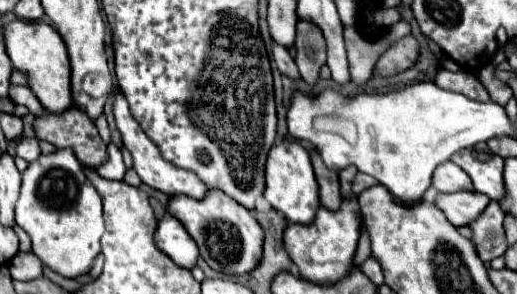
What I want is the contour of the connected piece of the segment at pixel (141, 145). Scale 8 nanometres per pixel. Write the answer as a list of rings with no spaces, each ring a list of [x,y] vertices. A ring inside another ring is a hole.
[[[120,91],[114,97],[114,119],[116,119],[116,127],[120,129],[124,147],[130,151],[130,155],[134,159],[134,169],[136,169],[138,177],[142,179],[142,183],[146,183],[146,185],[150,185],[154,189],[160,189],[162,193],[166,193],[170,197],[174,197],[174,195],[188,195],[192,199],[202,199],[206,195],[208,187],[204,187],[204,183],[200,183],[200,179],[196,179],[196,175],[192,175],[192,171],[184,171],[184,169],[172,165],[170,161],[166,161],[162,157],[160,149],[148,139],[148,135],[140,129],[140,125],[130,115],[128,101],[126,101],[126,97]]]

